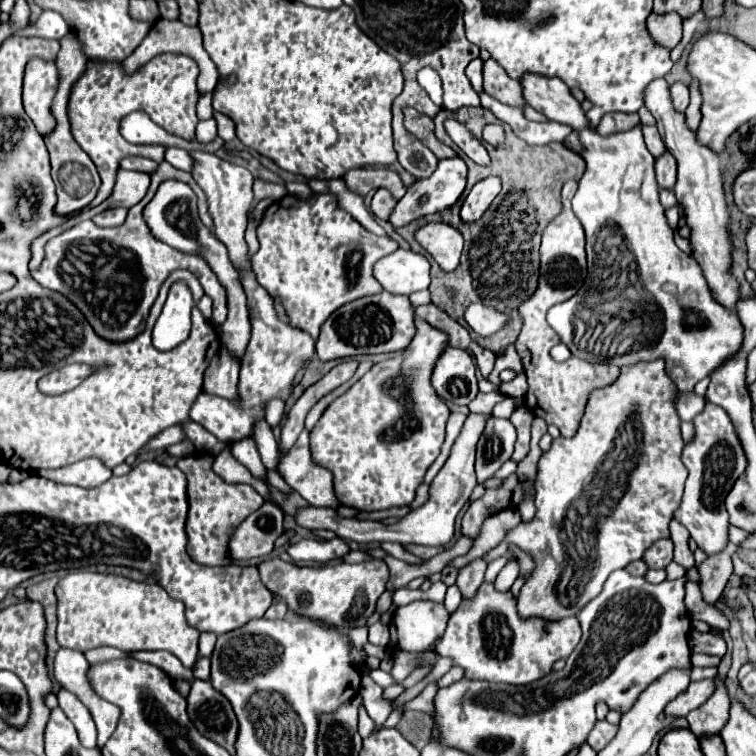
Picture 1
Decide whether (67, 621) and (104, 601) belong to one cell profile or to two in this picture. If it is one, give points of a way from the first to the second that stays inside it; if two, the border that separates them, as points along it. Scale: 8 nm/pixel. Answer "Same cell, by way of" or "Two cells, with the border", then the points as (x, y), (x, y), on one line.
Same cell, by way of (85, 615)

